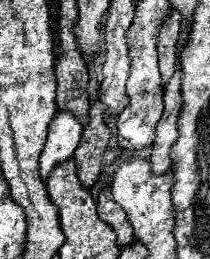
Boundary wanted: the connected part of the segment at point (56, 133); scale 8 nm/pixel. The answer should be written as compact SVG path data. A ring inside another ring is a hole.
M57 110L53 120L49 122L47 144L45 144L45 150L39 160L43 180L47 180L51 168L55 168L55 164L65 162L73 156L73 152L79 144L81 132L83 132L83 128L79 128L79 122L75 120L75 116L71 116L71 112Z

